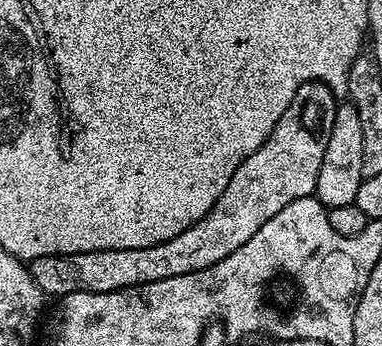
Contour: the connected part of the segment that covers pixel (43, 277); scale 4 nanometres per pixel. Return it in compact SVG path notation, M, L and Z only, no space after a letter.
M318 80L299 86L290 97L287 110L279 118L271 134L231 174L227 190L219 194L215 206L199 222L195 222L183 234L175 234L167 242L155 246L143 246L139 250L91 250L40 256L28 265L33 281L49 298L60 298L72 292L114 292L134 288L147 282L159 282L163 278L175 278L199 270L207 270L227 254L235 254L263 222L271 222L283 206L291 206L299 198L314 195L317 189L319 166L330 141L331 126L337 109L336 95L331 87Z

